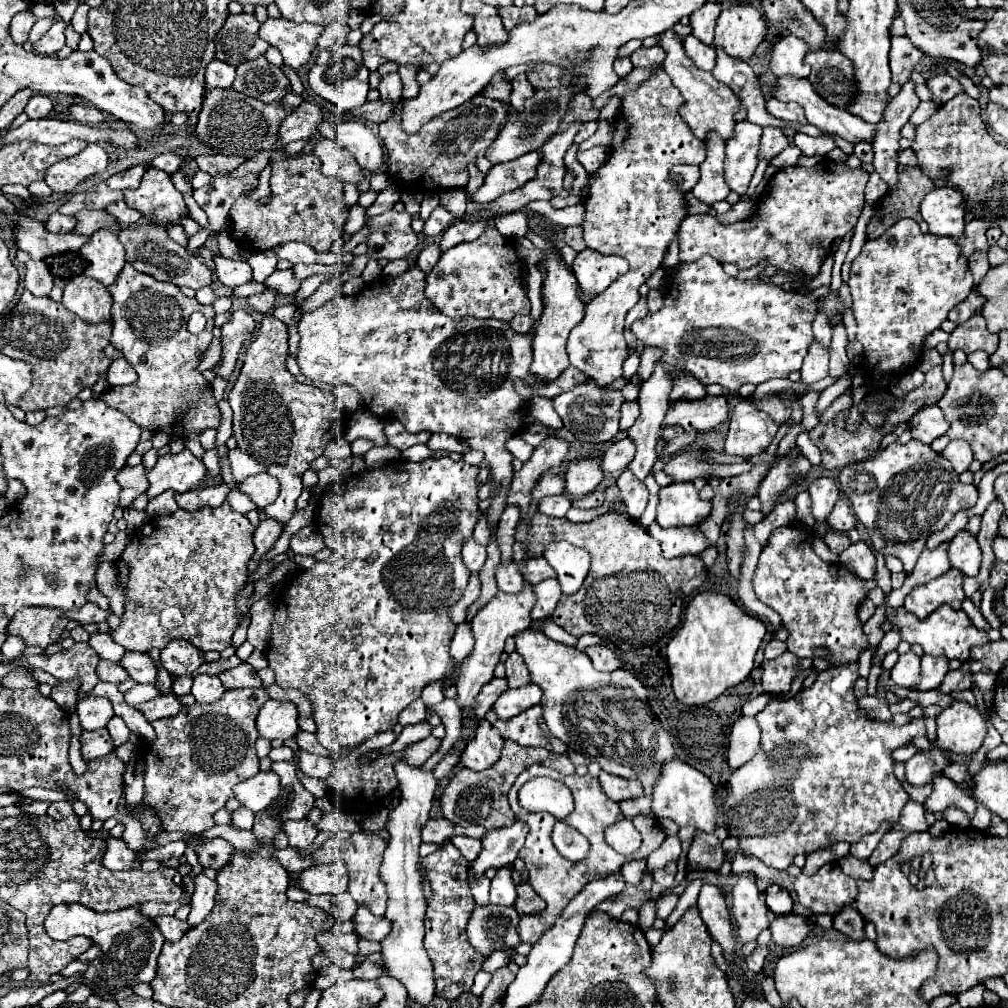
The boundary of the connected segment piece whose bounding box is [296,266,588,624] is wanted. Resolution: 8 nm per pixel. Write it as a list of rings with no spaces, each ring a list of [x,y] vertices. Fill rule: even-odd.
[[[412,266],[406,274],[388,278],[380,276],[374,282],[366,284],[358,294],[354,296],[336,296],[334,300],[328,300],[324,306],[320,306],[314,312],[308,312],[298,322],[298,366],[304,378],[314,382],[326,382],[332,386],[348,384],[356,388],[362,398],[366,410],[376,414],[382,420],[398,420],[404,424],[404,428],[412,434],[416,432],[446,432],[460,440],[466,440],[466,444],[472,450],[480,450],[484,454],[484,462],[488,462],[490,470],[490,508],[484,512],[490,522],[490,540],[488,540],[488,560],[484,564],[484,570],[480,570],[482,590],[478,600],[470,606],[466,622],[470,624],[474,614],[480,606],[484,606],[492,596],[496,594],[496,578],[494,570],[500,564],[500,548],[496,548],[496,524],[500,520],[502,510],[506,508],[506,496],[508,486],[512,480],[512,454],[506,448],[506,442],[518,434],[518,428],[522,426],[524,414],[518,414],[526,402],[516,392],[514,380],[520,378],[528,384],[532,390],[532,396],[542,398],[556,398],[562,392],[568,392],[588,380],[586,374],[580,374],[574,366],[568,366],[564,374],[556,380],[538,380],[530,372],[532,362],[532,336],[530,334],[516,334],[508,322],[500,320],[484,320],[484,318],[462,318],[452,320],[446,314],[440,314],[432,302],[424,296],[424,278],[420,278],[420,268]]]

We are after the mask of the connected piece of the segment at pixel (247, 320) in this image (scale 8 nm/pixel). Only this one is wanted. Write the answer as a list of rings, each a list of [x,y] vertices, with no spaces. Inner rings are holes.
[[[248,310],[232,312],[232,318],[222,326],[222,366],[218,368],[218,376],[228,378],[236,366],[240,348],[246,340],[254,336],[256,322]]]

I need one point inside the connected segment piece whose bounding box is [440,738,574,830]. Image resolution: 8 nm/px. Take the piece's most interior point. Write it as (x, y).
(471, 797)

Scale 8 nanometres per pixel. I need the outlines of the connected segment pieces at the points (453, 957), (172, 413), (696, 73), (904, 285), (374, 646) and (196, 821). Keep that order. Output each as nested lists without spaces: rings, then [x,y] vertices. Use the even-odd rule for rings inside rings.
[[[446,842],[442,848],[426,856],[422,862],[426,864],[428,876],[436,876],[436,878],[428,878],[432,884],[432,896],[428,900],[428,910],[424,920],[426,924],[424,948],[434,964],[436,994],[442,998],[458,998],[462,992],[468,992],[472,988],[474,976],[484,962],[482,954],[478,954],[468,944],[466,938],[466,922],[474,908],[474,900],[467,880],[469,862],[450,842]]]
[[[130,264],[124,266],[118,280],[108,286],[114,298],[112,304],[112,346],[134,366],[138,380],[130,386],[106,388],[100,398],[124,412],[142,430],[162,432],[170,438],[184,440],[192,434],[200,436],[208,428],[220,426],[220,408],[214,398],[210,382],[196,368],[202,356],[212,344],[214,308],[198,304],[196,298],[188,298],[178,286],[170,282],[158,282],[156,278],[136,272]],[[202,312],[206,316],[206,328],[200,334],[188,332],[188,316]]]
[[[670,30],[670,32],[664,32],[660,36],[660,46],[664,46],[666,50],[666,60],[664,60],[664,70],[666,74],[672,78],[672,84],[680,90],[680,94],[684,96],[684,106],[680,108],[680,116],[684,118],[684,122],[690,126],[692,134],[700,140],[706,140],[710,132],[716,132],[722,136],[722,140],[728,140],[732,138],[732,130],[736,126],[736,120],[734,120],[734,114],[740,110],[740,100],[738,96],[722,82],[718,82],[712,72],[704,72],[704,70],[698,70],[696,66],[692,66],[692,60],[688,58],[684,46],[682,46],[682,40],[676,38],[676,34]]]
[[[902,218],[880,238],[864,244],[860,256],[852,262],[848,286],[854,300],[854,318],[858,322],[856,340],[864,346],[864,362],[854,370],[854,376],[888,376],[892,372],[902,374],[918,366],[926,336],[940,328],[948,312],[968,296],[974,282],[968,260],[960,254],[960,246],[956,246],[950,236],[922,234],[918,222],[912,218]]]
[[[448,456],[440,458],[440,460],[418,462],[418,464],[408,462],[408,460],[394,460],[394,462],[388,462],[380,468],[368,470],[362,476],[354,476],[346,484],[332,490],[332,496],[326,496],[320,502],[318,530],[320,530],[326,546],[332,550],[332,554],[328,560],[316,562],[310,570],[300,570],[298,574],[294,574],[292,578],[286,580],[286,590],[278,600],[274,622],[272,622],[272,640],[270,640],[272,650],[268,650],[268,654],[266,654],[270,668],[276,672],[276,684],[282,688],[298,688],[314,702],[316,735],[310,732],[300,732],[296,736],[296,742],[302,750],[332,758],[330,750],[338,752],[342,746],[358,746],[360,742],[364,742],[372,734],[392,730],[396,726],[396,722],[400,722],[402,726],[408,726],[408,724],[418,724],[424,720],[424,702],[418,700],[424,686],[432,684],[432,682],[442,682],[454,668],[454,658],[450,656],[450,642],[452,642],[452,636],[456,632],[456,624],[448,616],[448,610],[462,598],[462,594],[468,586],[468,578],[470,578],[468,568],[462,562],[460,550],[462,550],[464,540],[472,536],[476,520],[478,520],[476,476],[478,476],[476,466],[468,466],[464,460],[452,462]]]
[[[240,688],[226,690],[224,696],[214,704],[184,706],[180,714],[164,720],[152,722],[156,730],[154,742],[144,742],[144,804],[150,806],[158,818],[162,820],[162,828],[166,832],[190,832],[200,834],[214,826],[214,812],[220,810],[234,794],[232,786],[256,776],[260,772],[260,762],[254,750],[258,740],[256,716],[262,704],[268,700],[268,692],[264,688]]]

